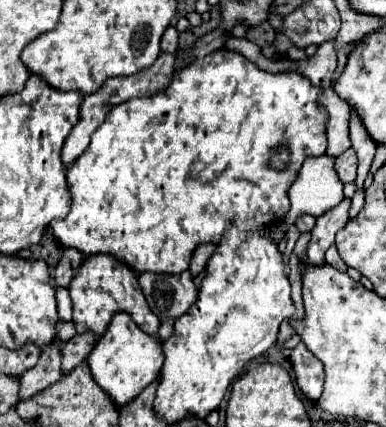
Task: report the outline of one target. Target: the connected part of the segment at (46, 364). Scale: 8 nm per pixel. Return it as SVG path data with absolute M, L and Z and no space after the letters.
M55 342L55 346L47 346L47 350L41 352L41 358L35 364L35 368L27 370L27 374L23 374L23 378L19 380L19 384L21 384L19 400L27 400L27 398L35 396L37 392L55 384L59 378L61 378L59 346Z

